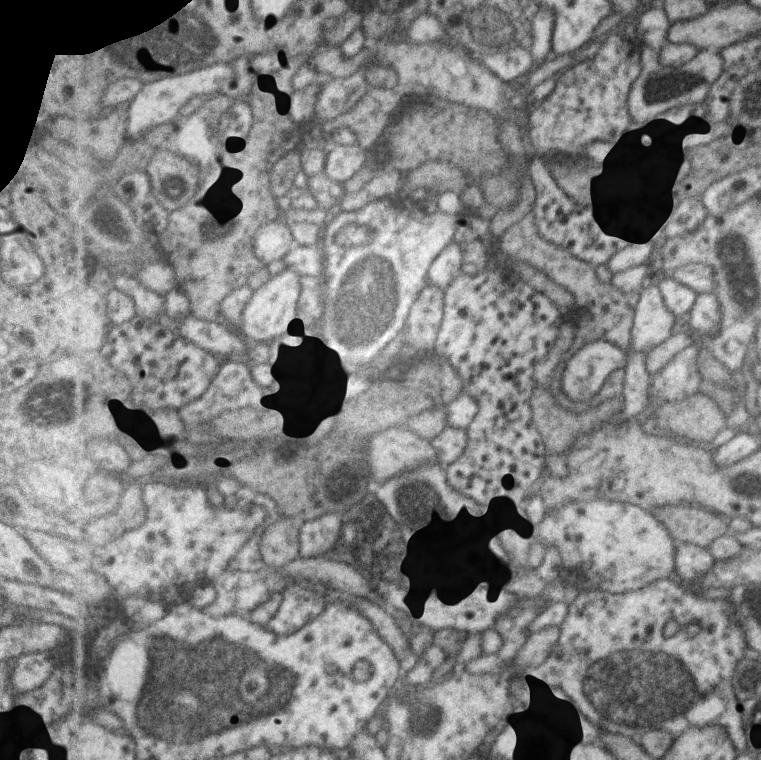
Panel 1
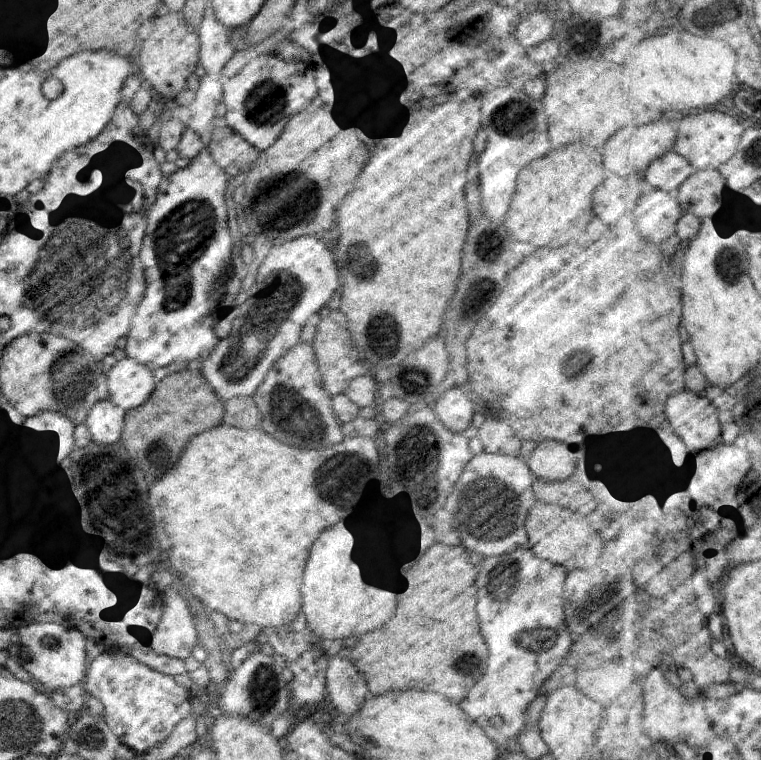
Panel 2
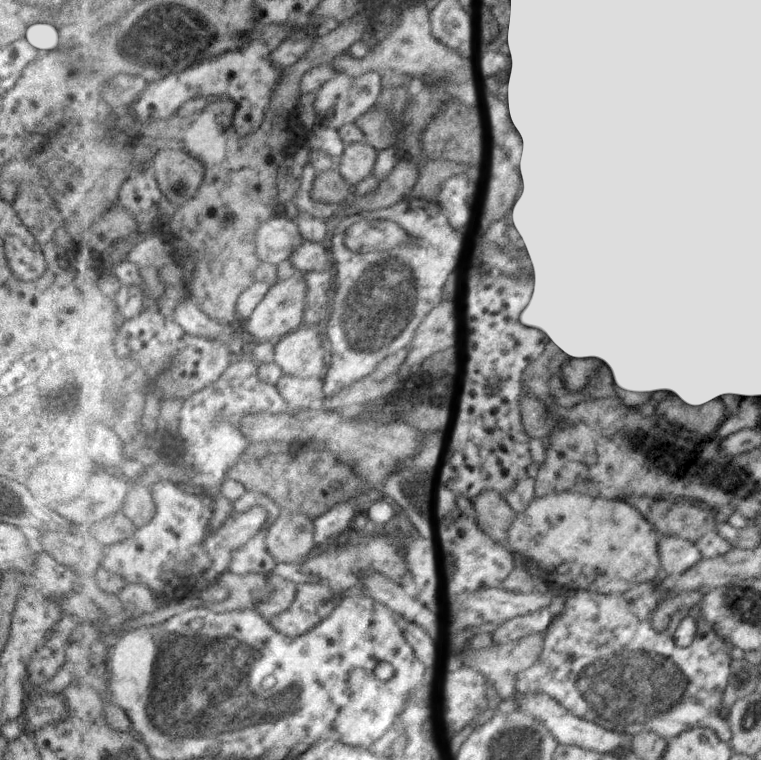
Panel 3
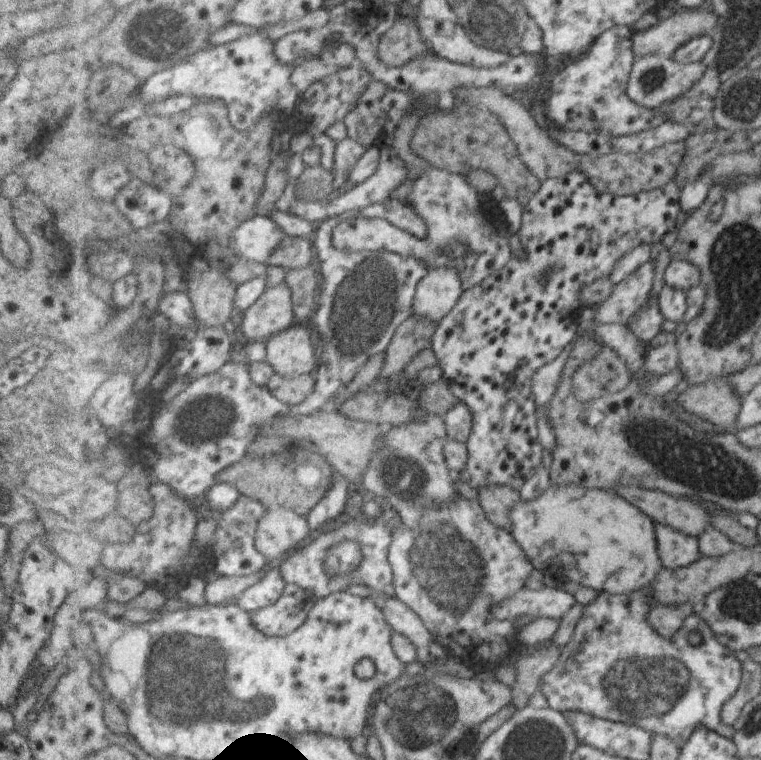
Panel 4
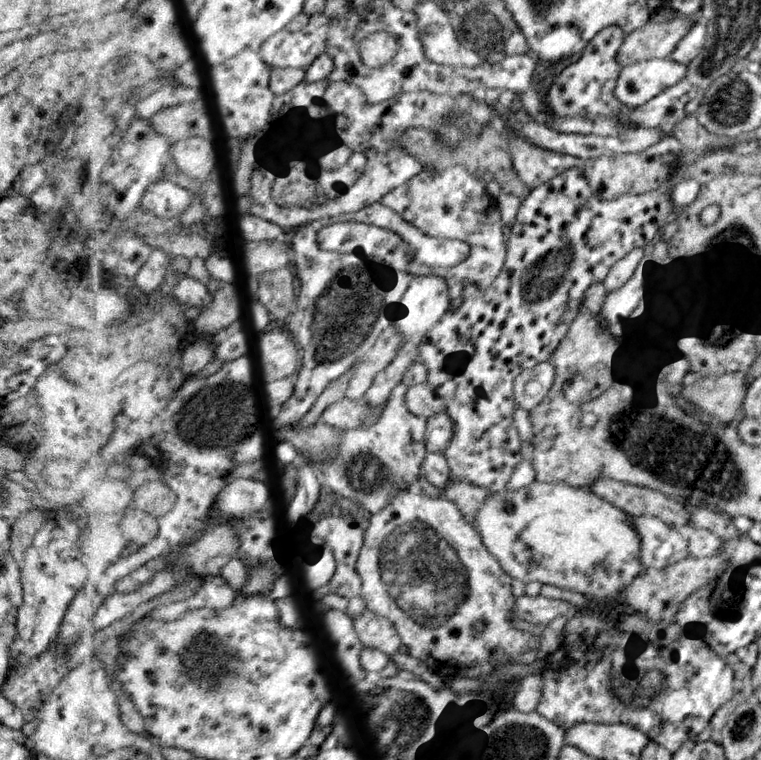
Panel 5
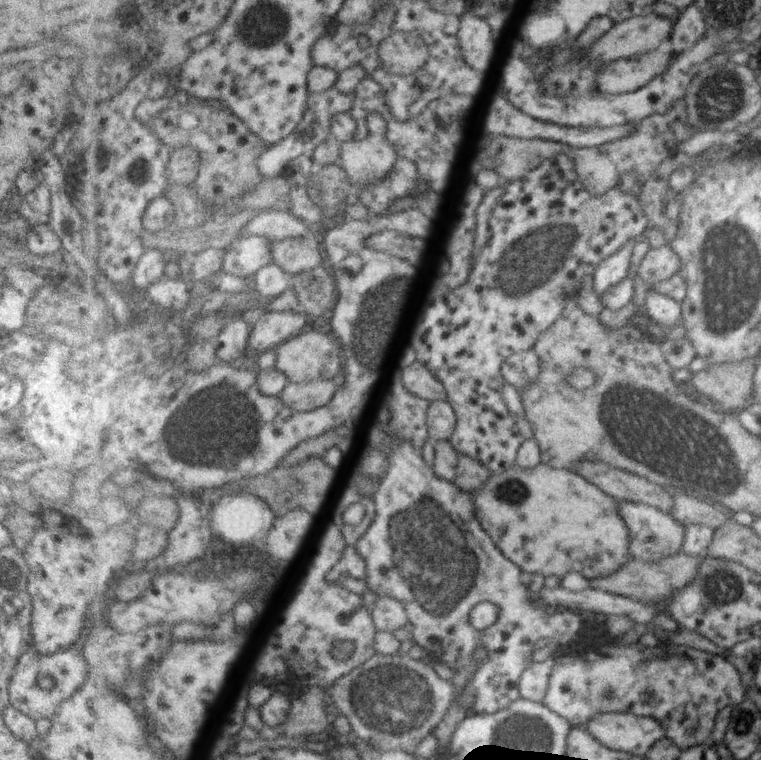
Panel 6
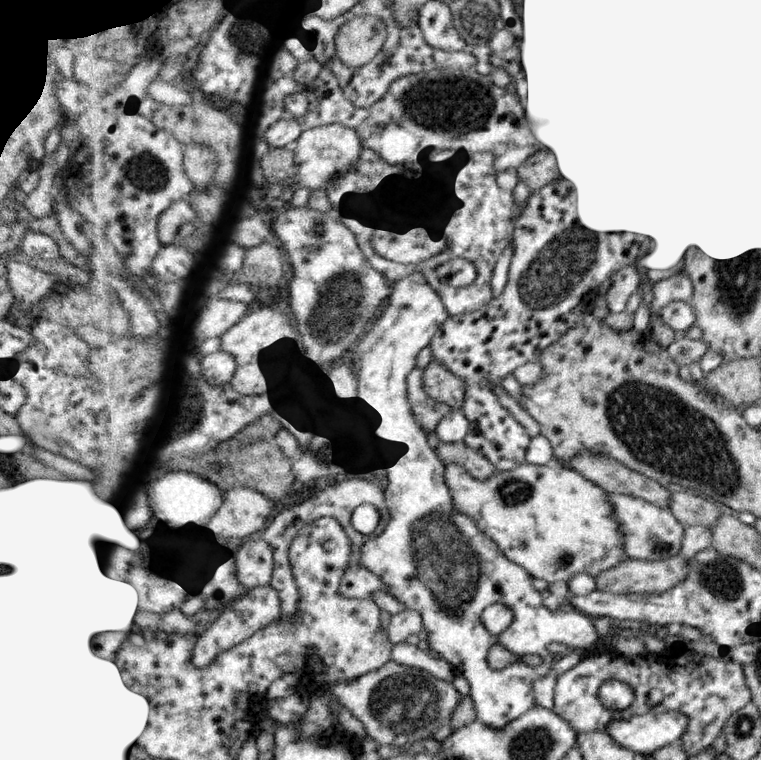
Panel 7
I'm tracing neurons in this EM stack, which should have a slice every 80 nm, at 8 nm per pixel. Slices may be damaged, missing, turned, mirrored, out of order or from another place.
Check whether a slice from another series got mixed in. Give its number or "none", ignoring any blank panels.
2

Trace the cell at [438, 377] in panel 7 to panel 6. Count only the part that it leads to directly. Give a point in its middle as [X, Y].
[419, 379]

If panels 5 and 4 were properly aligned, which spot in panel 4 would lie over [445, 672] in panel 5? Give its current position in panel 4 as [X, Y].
[468, 666]

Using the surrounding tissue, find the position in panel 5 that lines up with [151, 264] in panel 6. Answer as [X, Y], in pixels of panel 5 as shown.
[161, 253]

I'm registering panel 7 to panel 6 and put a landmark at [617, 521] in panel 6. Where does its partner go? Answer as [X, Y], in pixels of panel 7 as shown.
[623, 524]

